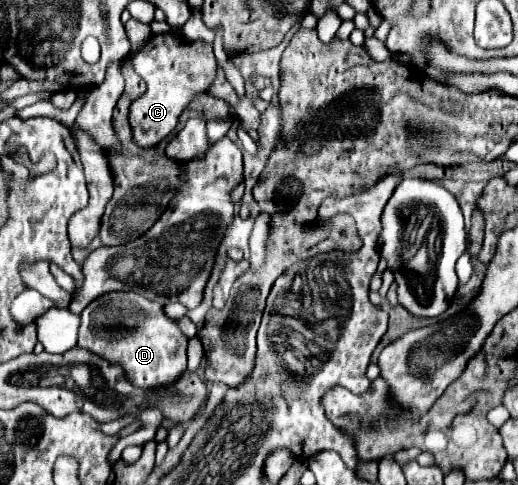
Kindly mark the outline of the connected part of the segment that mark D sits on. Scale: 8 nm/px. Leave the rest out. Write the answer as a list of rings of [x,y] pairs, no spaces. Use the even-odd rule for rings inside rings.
[[[114,293],[114,297],[112,295],[102,297],[102,301],[104,299],[114,301],[114,307],[130,309],[130,313],[140,311],[144,315],[144,319],[136,327],[132,327],[132,333],[124,333],[120,337],[102,337],[102,335],[96,335],[92,331],[92,323],[88,319],[82,319],[82,323],[86,323],[86,325],[82,325],[84,331],[80,333],[76,345],[80,349],[96,353],[98,357],[102,357],[104,361],[108,361],[112,365],[122,367],[124,377],[134,387],[140,387],[144,391],[154,391],[154,389],[172,385],[186,371],[186,345],[188,345],[188,339],[180,333],[178,325],[162,313],[160,303],[150,301],[146,297],[144,299],[138,299],[138,297],[140,295],[136,295],[136,293]]]

